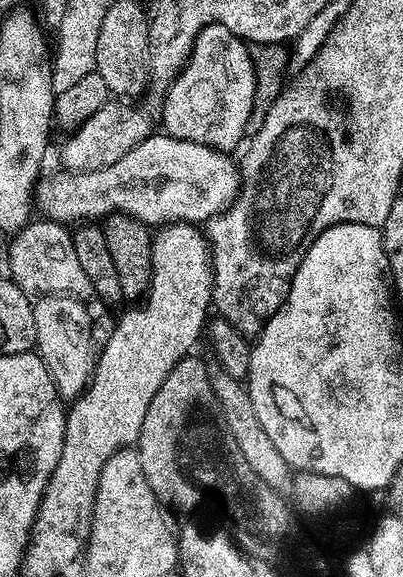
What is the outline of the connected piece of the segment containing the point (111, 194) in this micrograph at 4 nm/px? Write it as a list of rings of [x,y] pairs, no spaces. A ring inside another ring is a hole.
[[[153,133],[137,147],[130,149],[126,157],[114,161],[114,165],[97,171],[63,173],[41,178],[34,192],[34,203],[45,216],[65,225],[81,221],[100,221],[109,215],[129,215],[147,223],[149,228],[159,229],[169,223],[207,224],[208,220],[221,215],[240,193],[240,169],[231,154],[215,151],[189,139],[176,139],[167,133]]]

